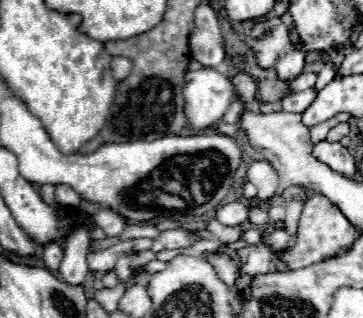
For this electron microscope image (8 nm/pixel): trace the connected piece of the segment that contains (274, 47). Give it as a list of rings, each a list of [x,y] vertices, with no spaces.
[[[280,17],[262,19],[252,27],[252,51],[260,67],[268,69],[290,45],[290,31]]]

